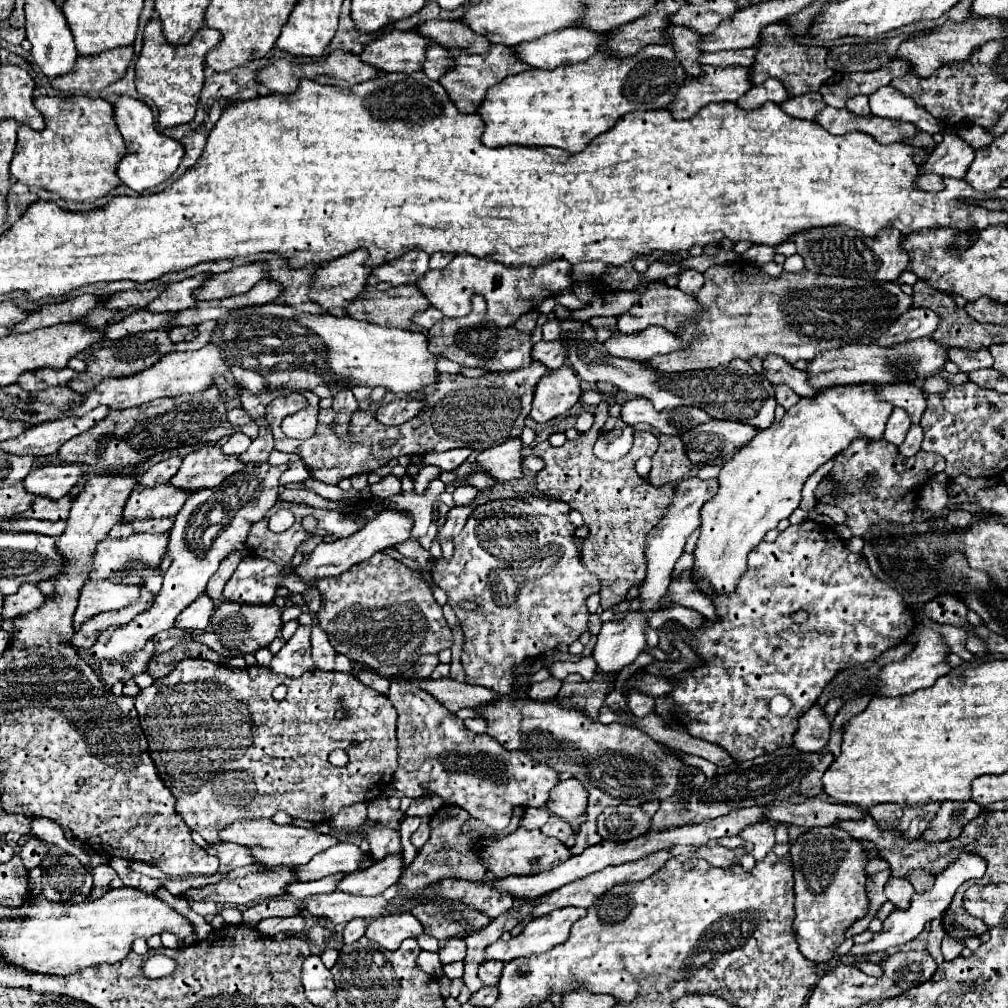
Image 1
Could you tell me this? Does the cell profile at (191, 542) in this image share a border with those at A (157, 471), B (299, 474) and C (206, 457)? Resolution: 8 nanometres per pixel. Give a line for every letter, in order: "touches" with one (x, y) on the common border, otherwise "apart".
A: apart
B: touches (282, 474)
C: touches (220, 484)

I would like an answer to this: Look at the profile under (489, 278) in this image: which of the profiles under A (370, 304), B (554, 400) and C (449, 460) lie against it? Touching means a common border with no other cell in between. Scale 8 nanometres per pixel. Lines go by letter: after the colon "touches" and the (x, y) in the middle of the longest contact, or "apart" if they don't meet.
A: touches (423, 294)
B: apart
C: apart

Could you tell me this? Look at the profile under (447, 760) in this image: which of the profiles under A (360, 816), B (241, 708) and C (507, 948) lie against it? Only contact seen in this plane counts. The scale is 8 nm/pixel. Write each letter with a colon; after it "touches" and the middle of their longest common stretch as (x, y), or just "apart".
A: apart
B: touches (395, 736)
C: apart

